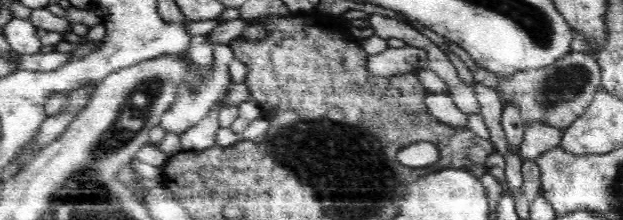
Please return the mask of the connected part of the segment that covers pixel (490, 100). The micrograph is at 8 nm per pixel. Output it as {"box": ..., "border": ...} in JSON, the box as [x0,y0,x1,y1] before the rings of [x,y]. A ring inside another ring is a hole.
{"box":[474,83,509,157],"border":[[[476,83],[474,91],[480,104],[480,115],[489,129],[489,142],[492,143],[493,151],[500,152],[505,157],[509,152],[509,147],[501,124],[503,105],[498,97],[498,92],[485,87],[482,83]]]}

